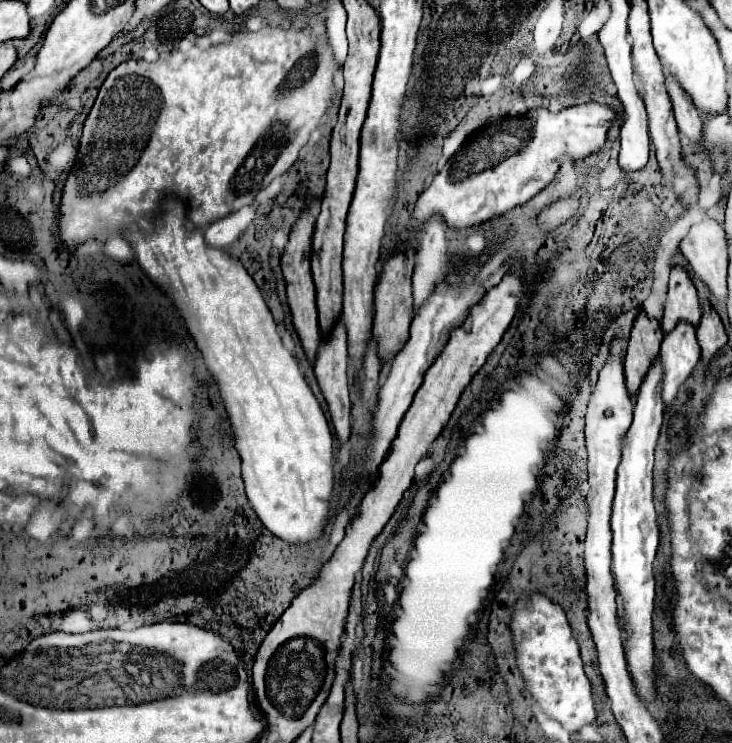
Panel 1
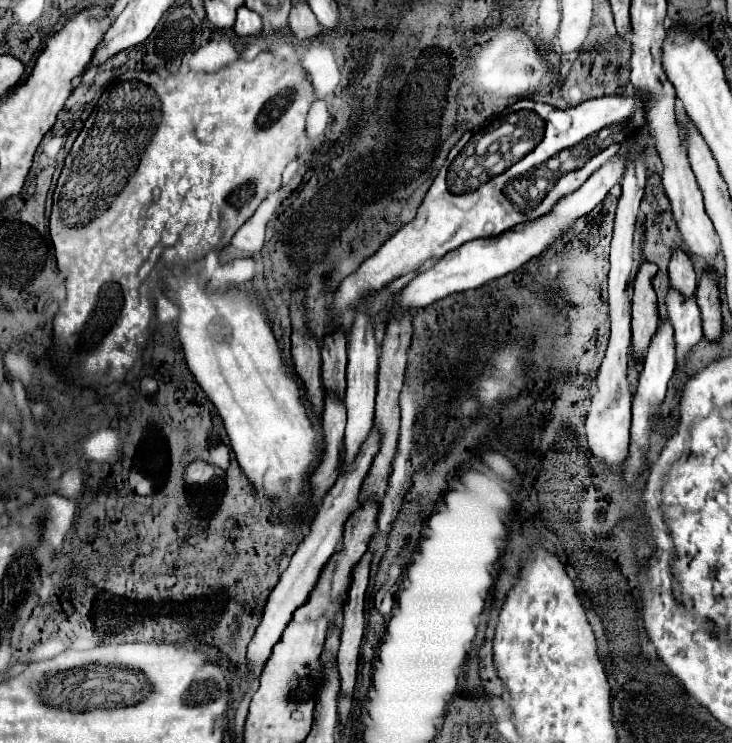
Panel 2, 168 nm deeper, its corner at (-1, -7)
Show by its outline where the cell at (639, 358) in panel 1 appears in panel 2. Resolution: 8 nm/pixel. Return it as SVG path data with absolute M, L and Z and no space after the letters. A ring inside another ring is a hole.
M641 261L635 281L633 281L633 355L639 359L645 355L657 327L657 297L651 285L653 275L657 273L657 265L649 261Z

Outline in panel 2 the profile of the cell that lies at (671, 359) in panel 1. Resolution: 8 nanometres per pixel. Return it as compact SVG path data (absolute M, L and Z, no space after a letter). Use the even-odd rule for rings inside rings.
M673 287L667 293L667 311L669 321L675 329L675 343L677 343L677 361L681 363L685 355L703 339L701 331L701 315L695 297L687 299L685 295L679 295Z

